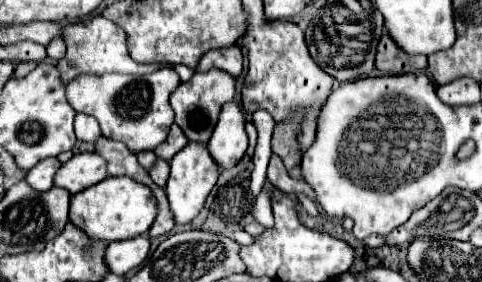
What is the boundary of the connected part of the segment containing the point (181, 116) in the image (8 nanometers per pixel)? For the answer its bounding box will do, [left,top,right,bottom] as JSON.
[170,68,234,144]

